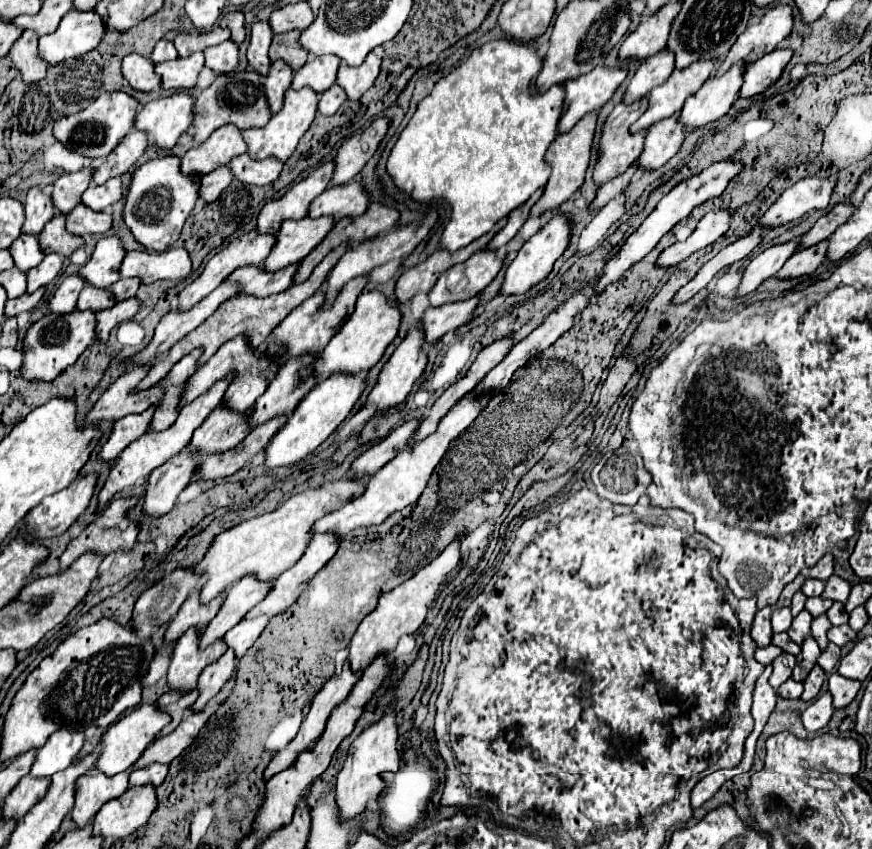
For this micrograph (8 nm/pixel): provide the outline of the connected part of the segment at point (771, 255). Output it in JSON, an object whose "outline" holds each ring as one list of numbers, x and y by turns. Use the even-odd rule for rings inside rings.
{"outline":[[795,237,795,239,791,239,787,243,781,243,781,245,771,245,761,255,757,255,749,263,749,269,745,269,745,275,741,279,737,295,747,295,747,293,755,291,761,285,761,281,775,275,783,267,783,263,797,251,799,239,801,237]]}

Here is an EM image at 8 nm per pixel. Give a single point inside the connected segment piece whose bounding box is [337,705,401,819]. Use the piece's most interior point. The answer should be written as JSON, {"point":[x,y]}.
{"point":[375,751]}

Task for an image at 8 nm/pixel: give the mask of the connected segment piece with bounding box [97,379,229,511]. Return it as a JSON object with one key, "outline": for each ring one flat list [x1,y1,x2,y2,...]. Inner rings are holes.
{"outline":[[229,379,217,381,217,383,211,387,211,391,207,391,205,395,201,395,199,399,195,399,193,403,185,405,185,407,179,411,177,421,175,421,169,429,165,429,165,431,161,431,161,433,145,433,143,437,139,437,137,441,133,441,131,445,127,445,125,451,115,459,115,465,111,467,109,477,107,477,105,485,103,485,103,489,99,491,97,511,103,511,103,509,107,507,107,503,113,499,113,495,119,493,123,487,135,485,137,479,147,477,153,469,157,469,157,467,163,465,167,459,171,459,173,455,177,455,183,447,187,447,187,443,191,441,193,431,195,431,195,429,203,423,203,419,205,419,221,401,223,401,223,393,225,393,227,385,229,385]]}

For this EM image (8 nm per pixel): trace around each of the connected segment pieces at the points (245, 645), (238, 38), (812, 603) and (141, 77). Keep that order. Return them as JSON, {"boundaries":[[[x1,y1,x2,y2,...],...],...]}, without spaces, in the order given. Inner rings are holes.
{"boundaries":[[[269,617,243,619,233,629,229,629,221,641,227,645,227,649,235,651,237,659,241,659,247,653,247,649,255,643,255,639,261,635,261,631,265,629,267,621,269,621]],[[231,11,227,15,221,17,221,27,229,27,231,29,231,39,235,43,243,43,245,39,245,17,243,11]],[[809,597,807,603,805,603,805,609,813,615,813,617,819,617,823,613,827,613,827,609,833,605,831,599,823,599,823,597]],[[131,53,123,59,123,75,129,85,137,91,157,91,161,89,159,75,155,75,155,65,147,57]]]}

